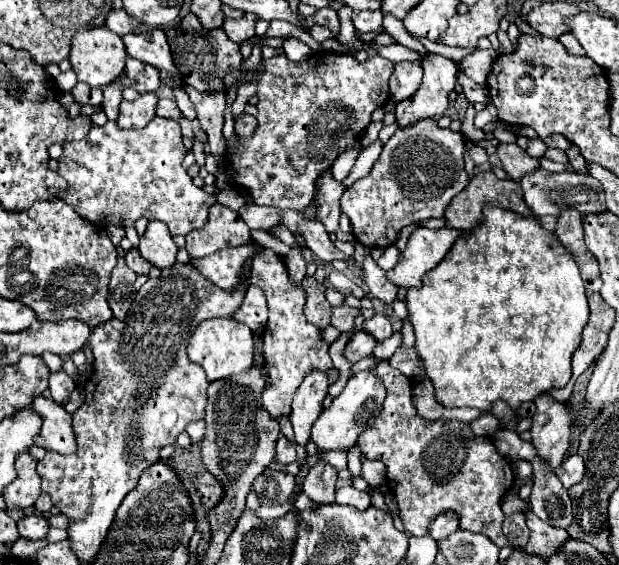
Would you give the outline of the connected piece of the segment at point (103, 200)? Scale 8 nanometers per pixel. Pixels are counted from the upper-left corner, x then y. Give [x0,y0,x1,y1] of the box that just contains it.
[59,118,217,236]

